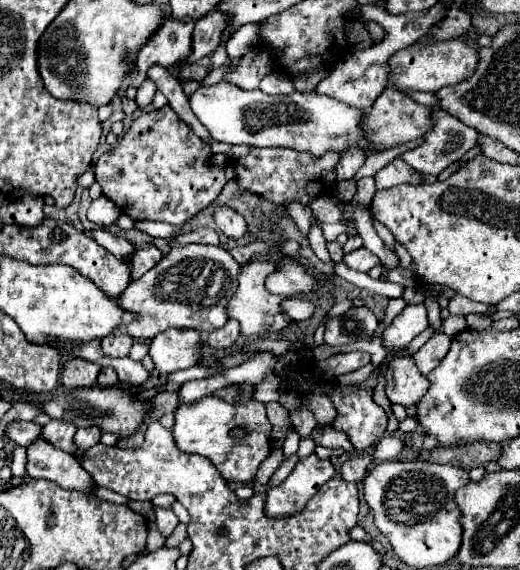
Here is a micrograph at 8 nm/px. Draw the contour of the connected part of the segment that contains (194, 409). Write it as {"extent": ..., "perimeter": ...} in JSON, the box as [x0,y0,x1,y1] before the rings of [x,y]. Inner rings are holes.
{"extent":[172,396,270,482],"perimeter":[[[208,396],[196,404],[182,404],[176,410],[172,434],[180,450],[206,456],[226,482],[252,482],[260,462],[268,456],[270,448],[270,422],[264,408],[256,400],[248,400],[244,404],[228,404],[218,396]]]}

